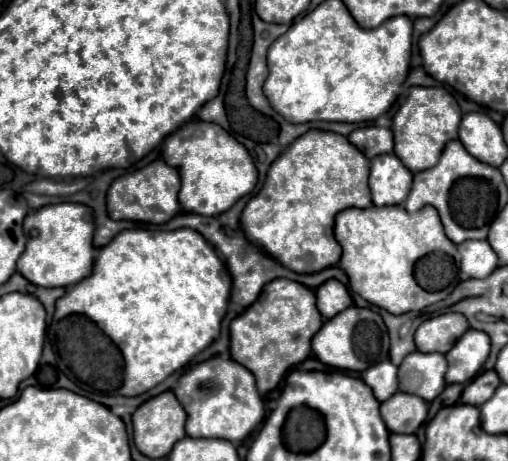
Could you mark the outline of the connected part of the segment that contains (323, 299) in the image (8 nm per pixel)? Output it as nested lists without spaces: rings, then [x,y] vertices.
[[[328,280],[322,286],[318,286],[316,298],[318,298],[318,302],[316,302],[318,310],[324,318],[332,318],[340,310],[352,306],[352,298],[348,294],[348,288],[338,280]]]

